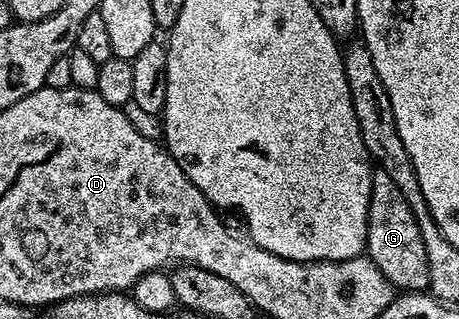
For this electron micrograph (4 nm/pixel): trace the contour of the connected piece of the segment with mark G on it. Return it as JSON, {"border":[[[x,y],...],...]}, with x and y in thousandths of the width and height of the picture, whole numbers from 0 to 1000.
{"border":[[[819,530],[808,549],[795,796],[813,828],[821,828],[821,840],[830,840],[830,865],[839,865],[839,878],[847,878],[847,890],[861,900],[863,912],[922,915],[930,909],[935,890],[935,803],[926,803],[926,752],[917,752],[917,727],[908,715],[900,652],[891,652],[882,614],[874,614],[874,589],[865,589],[865,577],[856,577],[856,561],[828,530]]]}

